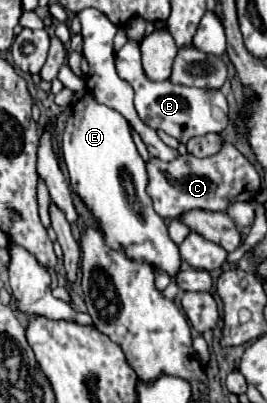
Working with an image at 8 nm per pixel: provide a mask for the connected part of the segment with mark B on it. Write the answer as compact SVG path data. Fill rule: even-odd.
M127 41L115 53L115 65L121 79L131 83L135 91L135 109L139 117L151 127L161 129L167 135L175 137L179 143L187 143L191 137L205 135L205 133L221 133L227 123L227 99L217 89L199 89L199 87L185 87L167 81L151 81L141 65L141 49L139 41Z

